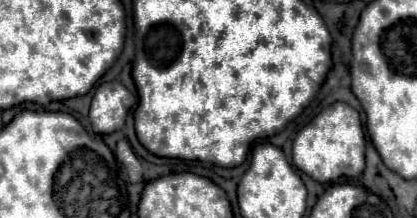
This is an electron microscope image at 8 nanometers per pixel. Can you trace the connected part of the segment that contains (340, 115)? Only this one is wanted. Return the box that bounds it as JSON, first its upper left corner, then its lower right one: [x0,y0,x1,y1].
[293,103,365,183]

